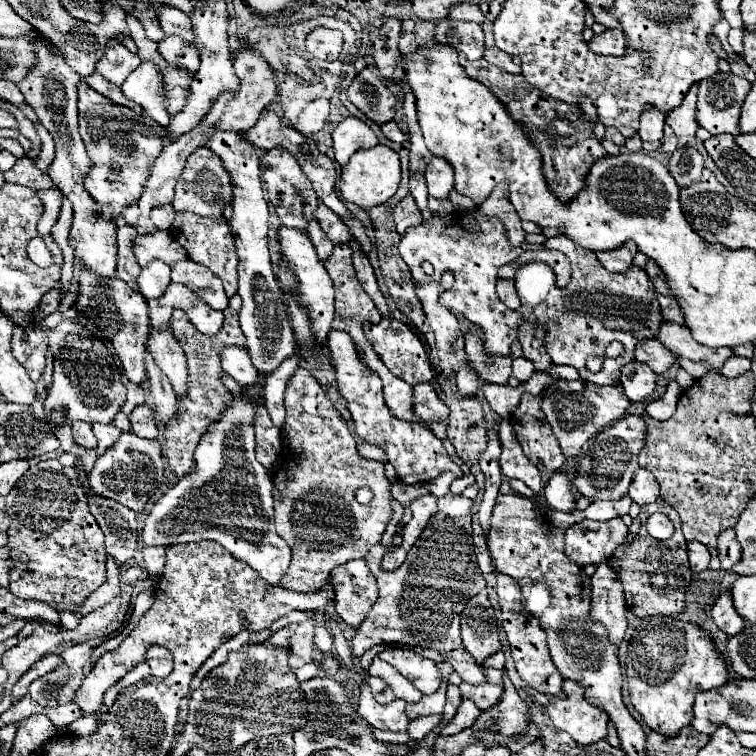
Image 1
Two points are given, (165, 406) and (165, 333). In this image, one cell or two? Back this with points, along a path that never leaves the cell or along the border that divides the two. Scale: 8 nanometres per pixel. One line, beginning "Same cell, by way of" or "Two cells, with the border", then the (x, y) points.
Two cells, with the border (147, 353), (152, 355), (158, 368), (168, 377), (179, 399)

